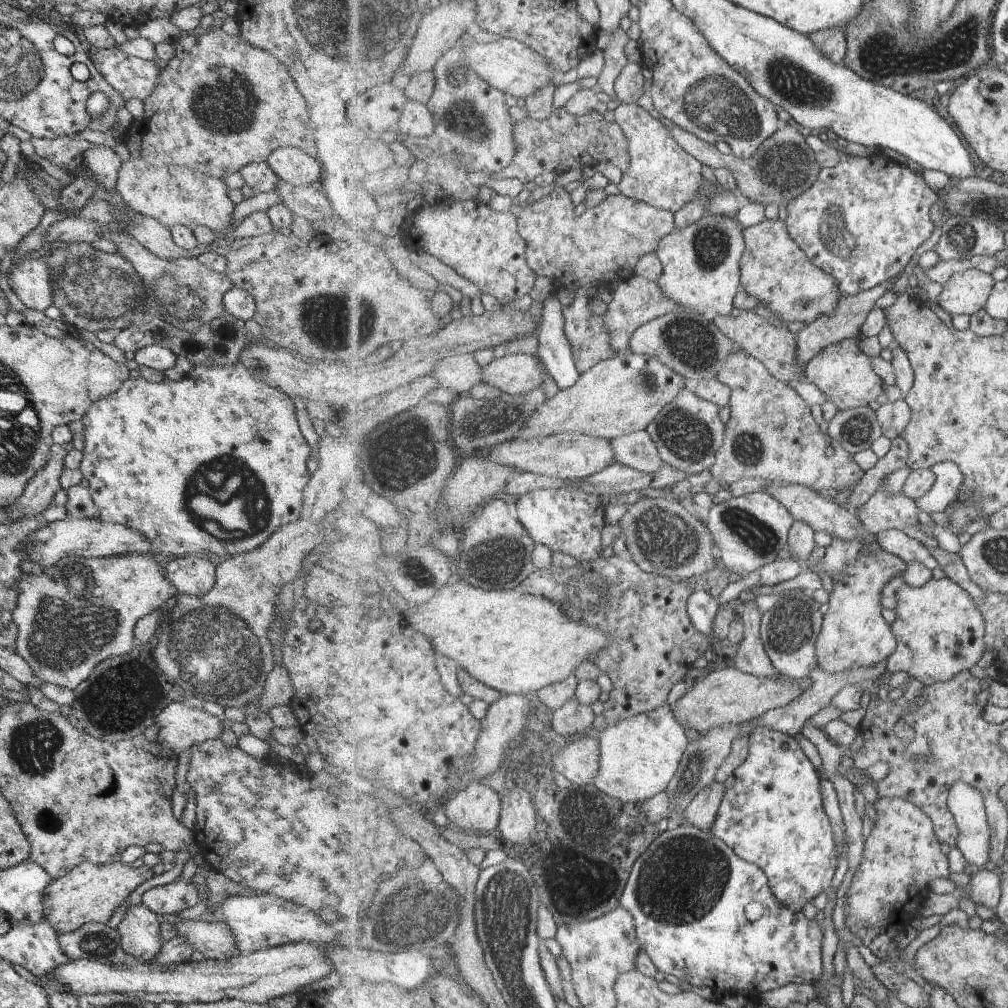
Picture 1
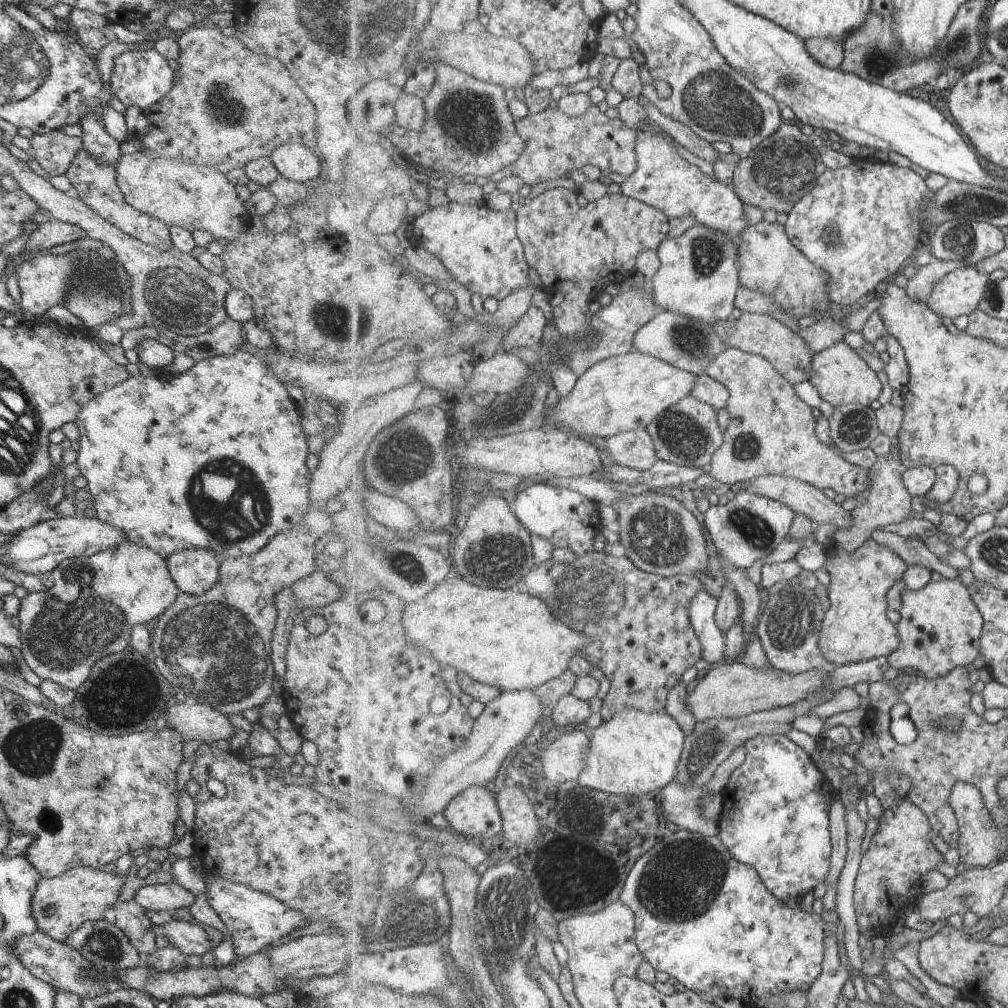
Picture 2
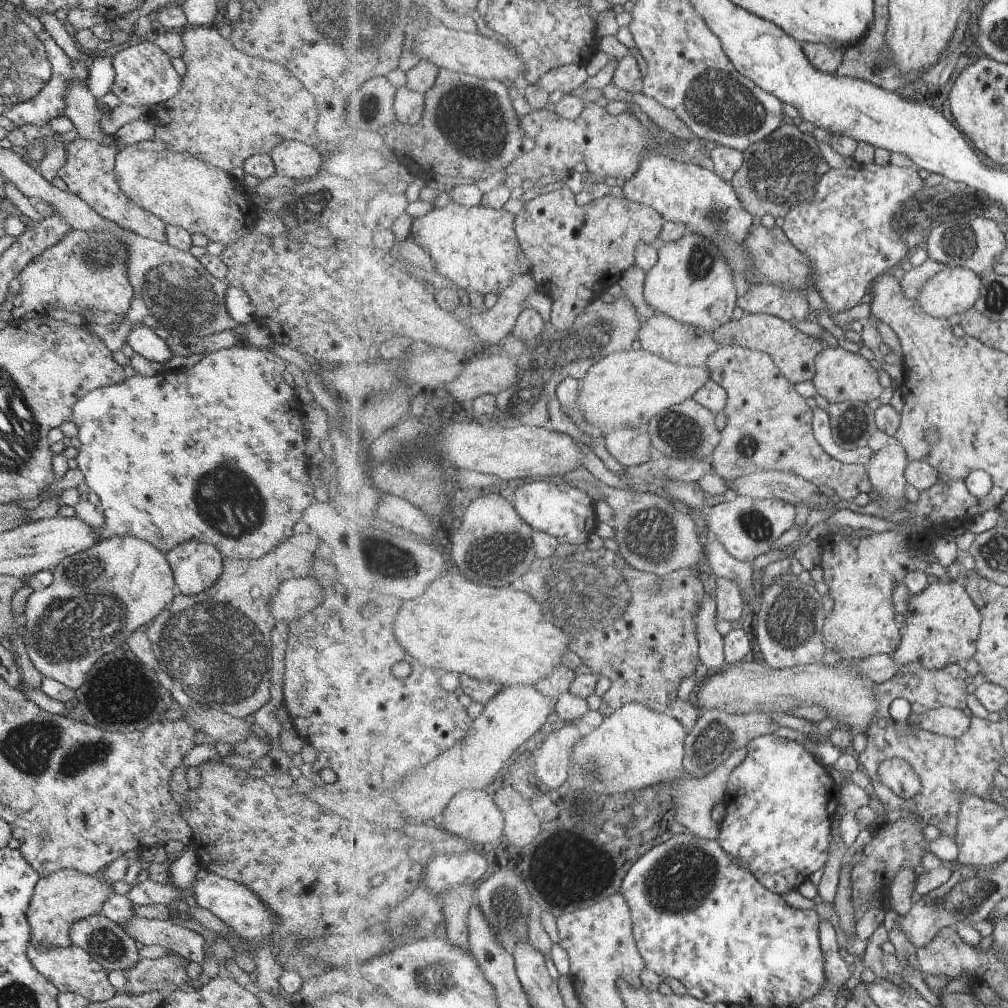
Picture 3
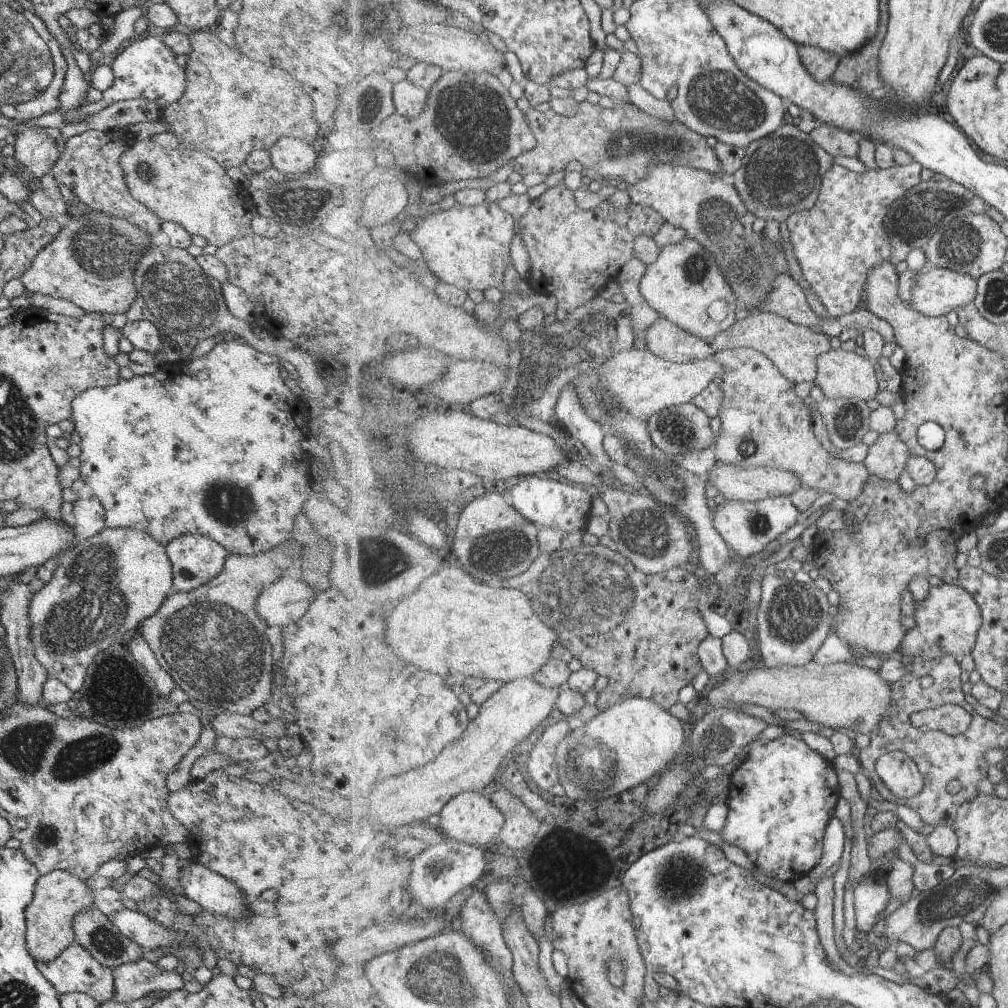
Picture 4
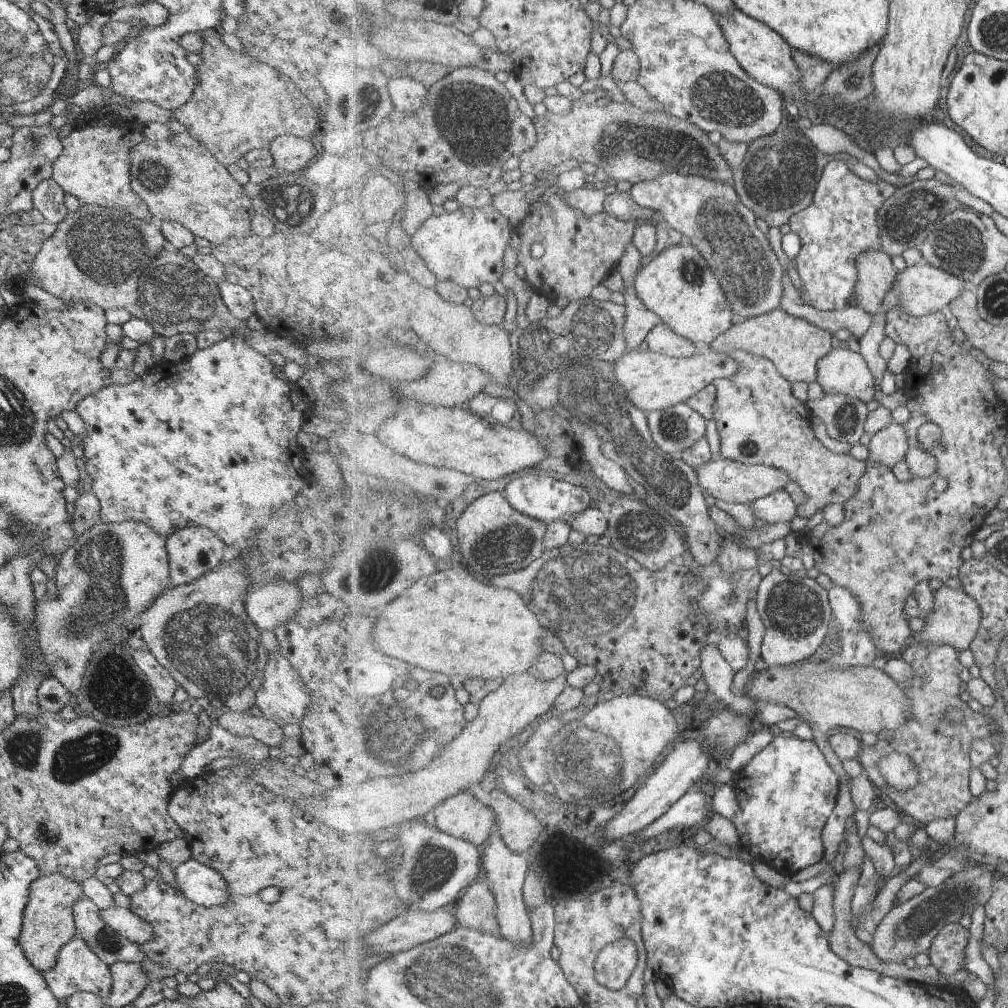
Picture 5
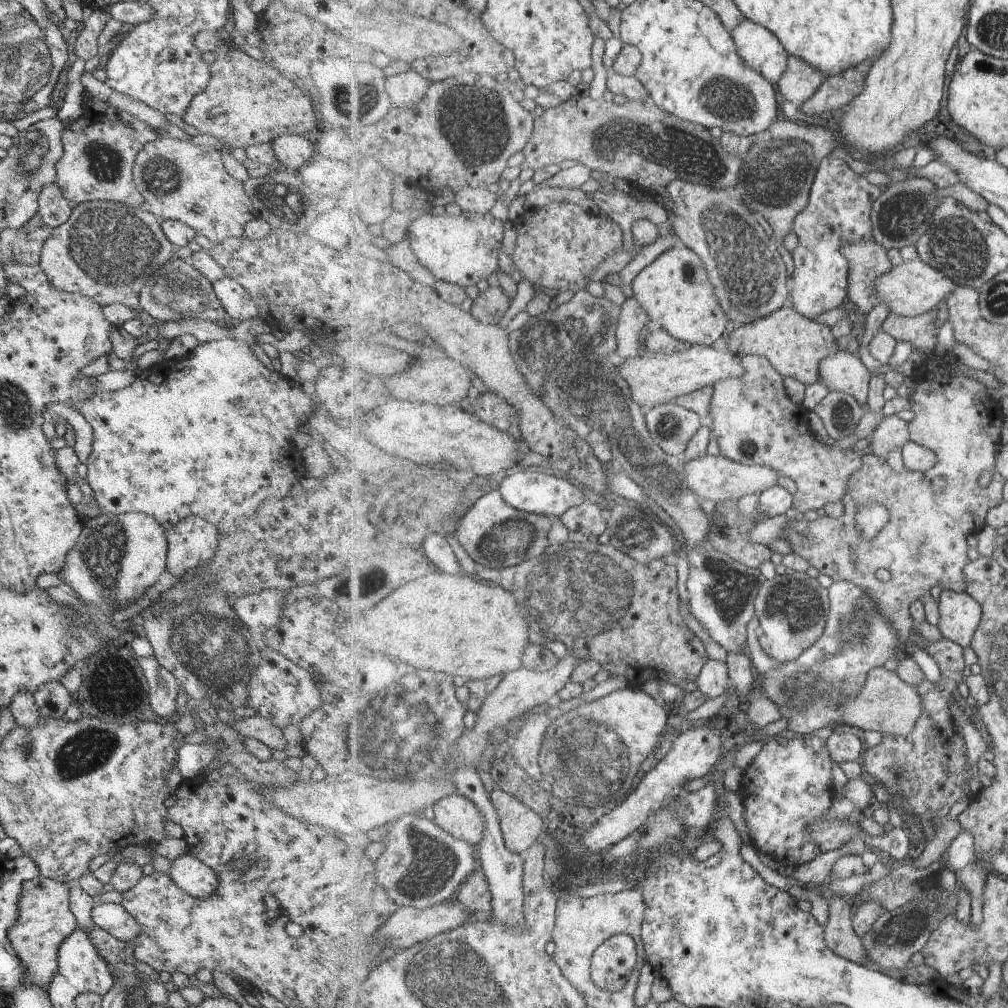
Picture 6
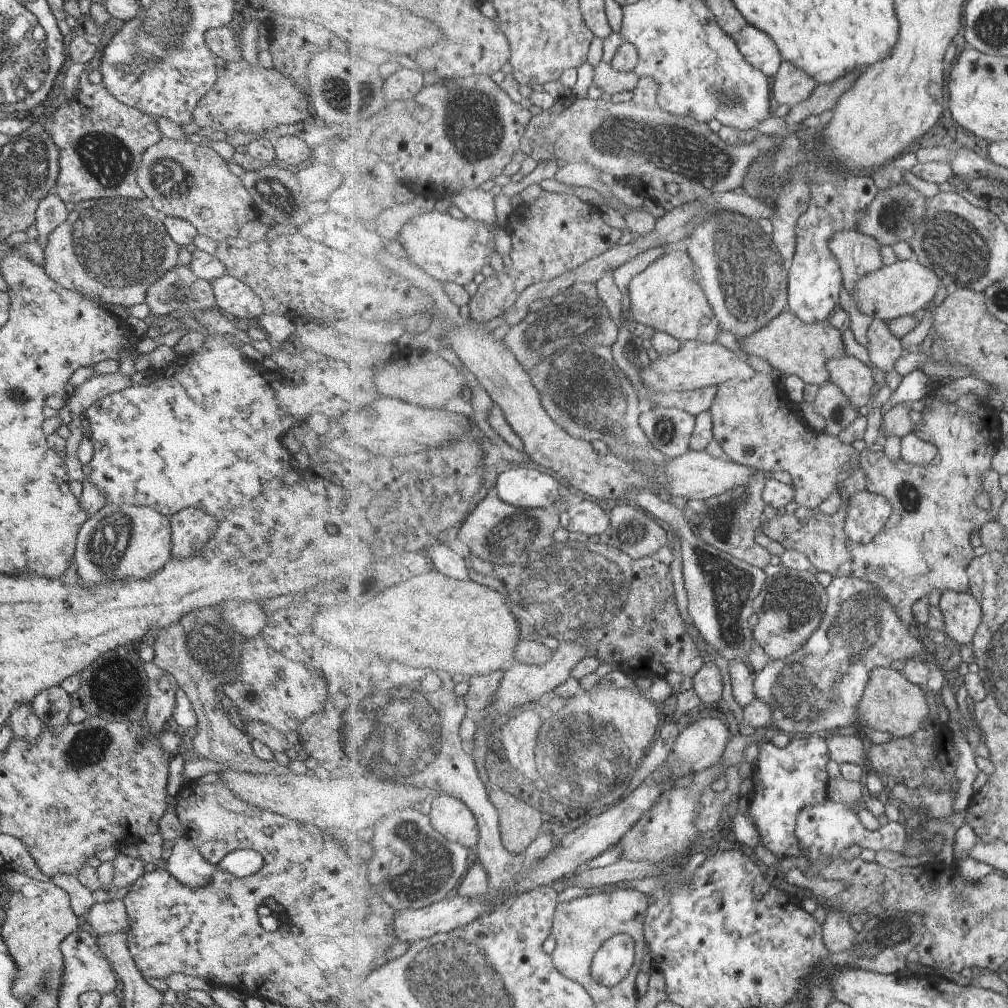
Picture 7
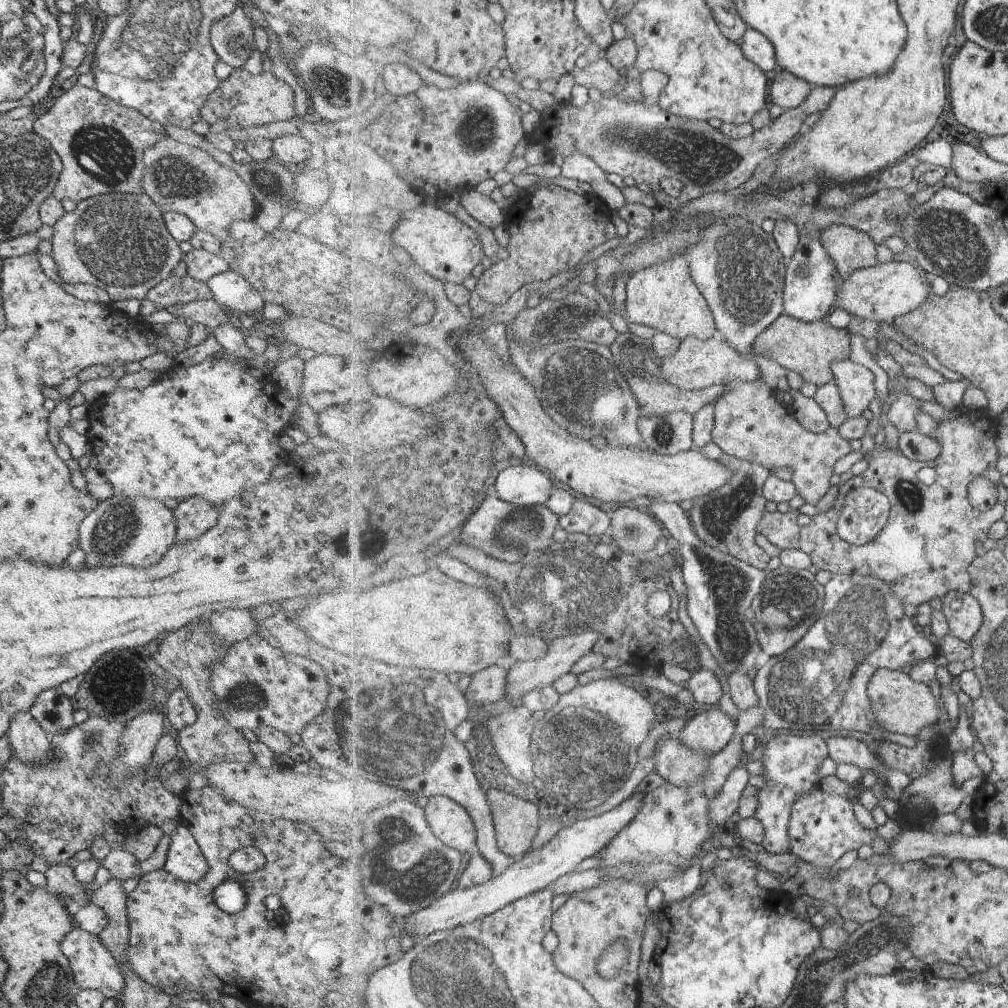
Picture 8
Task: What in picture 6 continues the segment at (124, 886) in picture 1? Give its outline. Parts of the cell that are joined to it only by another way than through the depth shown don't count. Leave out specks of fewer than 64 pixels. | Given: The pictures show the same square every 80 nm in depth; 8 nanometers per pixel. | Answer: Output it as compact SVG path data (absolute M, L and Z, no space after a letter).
M39 876L37 879L31 879L22 883L22 892L18 902L18 917L15 924L9 927L7 934L10 945L24 966L24 981L43 987L45 992L50 978L55 974L58 967L59 945L78 926L69 908L69 895L70 890L65 883L50 879L49 877Z

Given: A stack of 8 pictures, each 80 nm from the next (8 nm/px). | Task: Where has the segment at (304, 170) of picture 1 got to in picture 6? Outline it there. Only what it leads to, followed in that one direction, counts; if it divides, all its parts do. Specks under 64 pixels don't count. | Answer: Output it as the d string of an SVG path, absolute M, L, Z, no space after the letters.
M285 132L278 137L275 136L269 143L276 158L276 165L287 171L295 172L302 164L312 158L314 151L311 139L304 137L304 134L293 132Z

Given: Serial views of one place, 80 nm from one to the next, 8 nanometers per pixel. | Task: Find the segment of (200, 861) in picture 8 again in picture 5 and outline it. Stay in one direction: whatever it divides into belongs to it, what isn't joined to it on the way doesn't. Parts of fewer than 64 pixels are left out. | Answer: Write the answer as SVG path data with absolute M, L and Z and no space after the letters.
M191 858L173 868L177 888L192 903L220 907L229 900L224 878L212 868Z

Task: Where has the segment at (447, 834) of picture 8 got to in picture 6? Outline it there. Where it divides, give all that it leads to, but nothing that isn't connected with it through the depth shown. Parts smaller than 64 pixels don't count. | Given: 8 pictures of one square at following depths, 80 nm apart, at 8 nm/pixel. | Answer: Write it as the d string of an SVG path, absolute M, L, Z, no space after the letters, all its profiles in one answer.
M457 792L437 801L433 806L433 821L439 828L479 846L484 840L484 812L470 799Z

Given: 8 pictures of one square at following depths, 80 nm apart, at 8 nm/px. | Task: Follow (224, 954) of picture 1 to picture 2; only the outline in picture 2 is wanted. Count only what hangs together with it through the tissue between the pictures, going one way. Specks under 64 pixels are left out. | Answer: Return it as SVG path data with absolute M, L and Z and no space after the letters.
M173 919L159 927L163 928L162 934L167 938L167 945L173 945L187 956L203 956L211 948L211 942L199 923Z

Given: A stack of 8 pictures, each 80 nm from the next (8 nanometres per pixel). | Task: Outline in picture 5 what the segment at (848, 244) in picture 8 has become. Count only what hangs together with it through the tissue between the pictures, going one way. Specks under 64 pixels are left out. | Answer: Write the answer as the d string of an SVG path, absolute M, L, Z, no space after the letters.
M860 249L858 270L860 276L855 294L855 302L872 315L884 310L885 298L896 284L899 274L893 268L893 260L884 251Z

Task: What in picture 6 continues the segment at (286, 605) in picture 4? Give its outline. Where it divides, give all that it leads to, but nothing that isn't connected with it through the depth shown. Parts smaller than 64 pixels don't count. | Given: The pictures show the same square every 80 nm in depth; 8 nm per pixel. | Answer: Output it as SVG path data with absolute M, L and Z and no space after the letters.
M261 589L256 593L232 598L232 609L244 624L245 630L258 638L280 620L286 594L279 589Z

